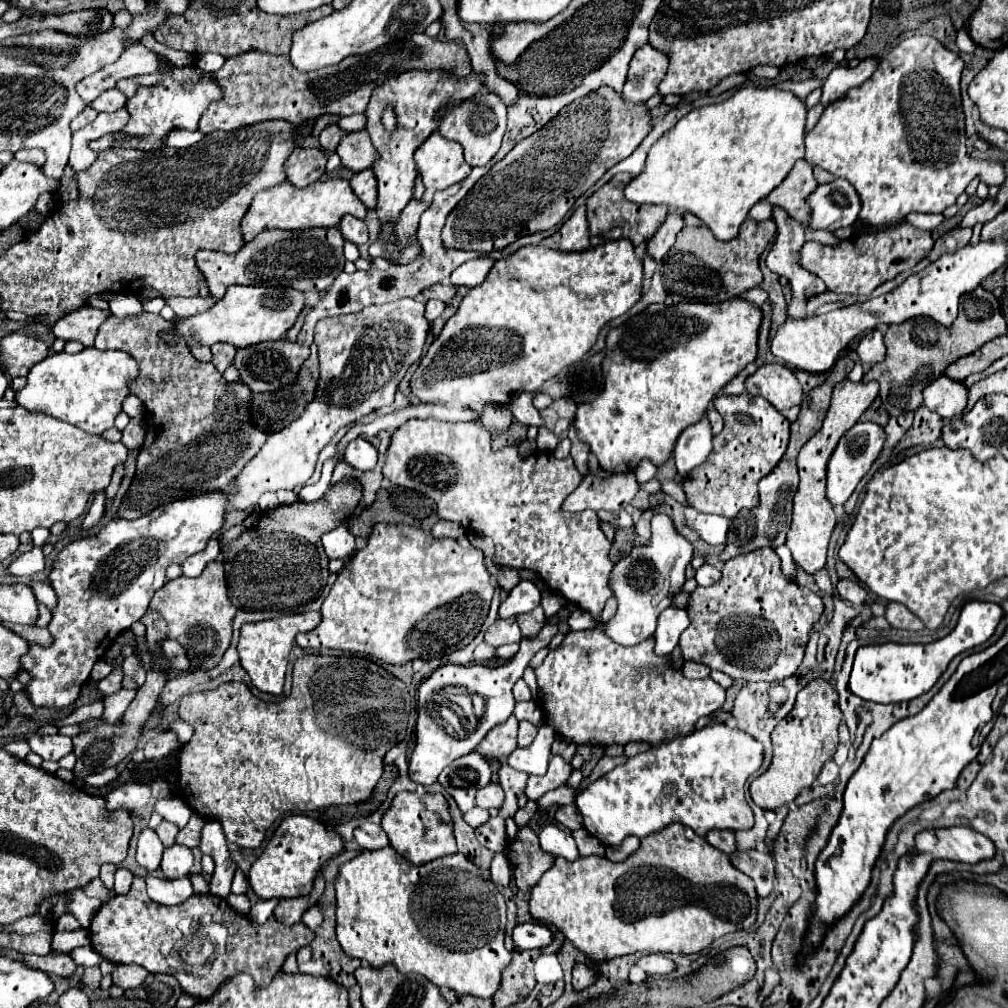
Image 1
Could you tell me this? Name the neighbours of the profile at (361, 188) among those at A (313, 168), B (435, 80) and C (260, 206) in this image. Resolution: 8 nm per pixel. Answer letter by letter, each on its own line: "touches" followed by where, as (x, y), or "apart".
A: apart
B: touches (375, 185)
C: touches (356, 195)

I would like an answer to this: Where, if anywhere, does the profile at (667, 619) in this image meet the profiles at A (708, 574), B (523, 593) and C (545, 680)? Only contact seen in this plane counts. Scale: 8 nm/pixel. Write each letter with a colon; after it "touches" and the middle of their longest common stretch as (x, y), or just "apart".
A: apart
B: apart
C: touches (654, 651)

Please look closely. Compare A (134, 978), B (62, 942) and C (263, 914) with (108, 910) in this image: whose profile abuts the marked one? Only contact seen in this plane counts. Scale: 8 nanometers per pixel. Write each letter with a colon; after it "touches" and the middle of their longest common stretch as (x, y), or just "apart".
A: touches (135, 964)
B: touches (89, 936)
C: touches (256, 922)

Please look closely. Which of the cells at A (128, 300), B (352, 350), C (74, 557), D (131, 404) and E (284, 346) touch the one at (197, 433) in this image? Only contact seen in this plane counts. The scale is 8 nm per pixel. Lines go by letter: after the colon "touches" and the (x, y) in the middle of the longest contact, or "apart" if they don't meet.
A: touches (127, 316)
B: touches (252, 457)
C: touches (171, 502)
D: touches (141, 401)
E: touches (246, 386)

